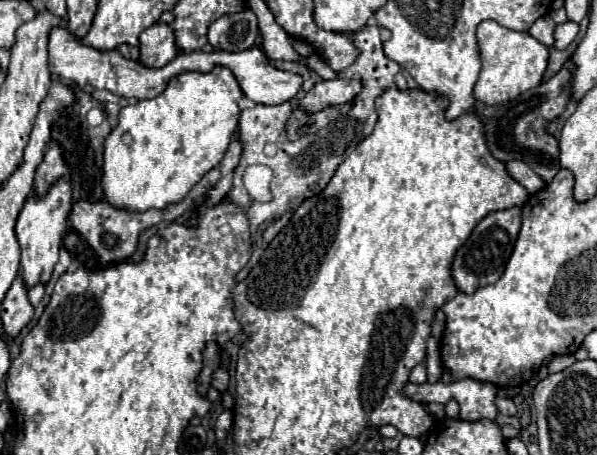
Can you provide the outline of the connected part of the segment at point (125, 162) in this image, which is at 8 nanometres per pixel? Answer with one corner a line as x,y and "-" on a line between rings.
221,65
211,71
183,71
175,75
163,93
153,99
141,99
119,111
118,125
105,141
105,165
103,165
103,193
107,201
117,209
147,211
163,209
171,203
179,203
195,183
203,179
207,171
221,163
231,137
239,125
237,101
243,91
235,75

